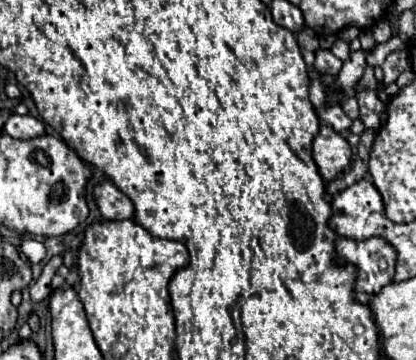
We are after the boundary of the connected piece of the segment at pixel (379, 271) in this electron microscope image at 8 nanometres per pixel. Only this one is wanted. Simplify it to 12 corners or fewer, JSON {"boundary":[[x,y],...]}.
{"boundary":[[337,239],[337,261],[359,269],[357,291],[393,281],[397,251],[385,239]]}

